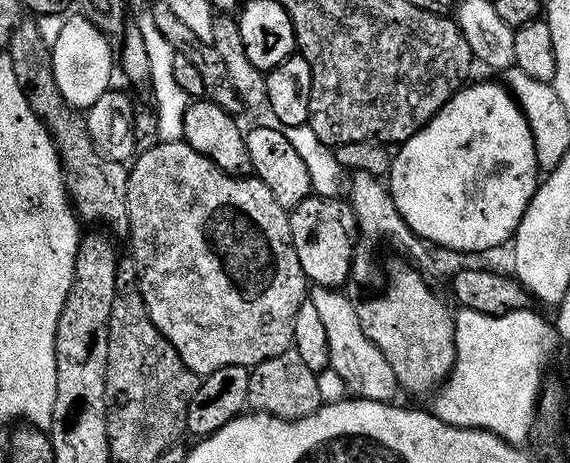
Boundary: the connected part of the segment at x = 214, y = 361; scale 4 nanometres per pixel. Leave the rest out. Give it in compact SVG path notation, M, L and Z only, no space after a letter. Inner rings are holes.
M184 139L178 142L160 140L141 151L131 161L126 186L126 210L126 229L128 228L128 236L132 239L130 258L136 263L140 293L146 302L150 322L158 326L160 333L168 339L170 346L174 346L174 350L178 350L182 362L195 376L209 376L214 374L214 370L222 370L222 366L251 369L253 364L260 364L266 358L274 358L293 347L294 318L298 318L298 306L302 306L302 302L309 295L310 281L304 275L302 262L298 262L298 254L294 254L288 212L278 206L278 201L274 199L274 194L270 194L266 182L262 182L254 174L238 176L223 172L217 164L210 162L210 158L206 158L206 154L198 154L198 150L194 150Z

